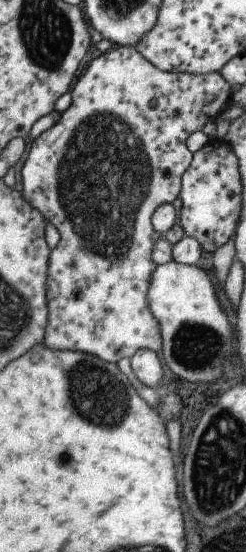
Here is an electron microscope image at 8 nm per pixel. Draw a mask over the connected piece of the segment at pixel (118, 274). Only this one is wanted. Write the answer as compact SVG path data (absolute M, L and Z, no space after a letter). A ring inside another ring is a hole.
M120 46L113 51L97 56L85 70L84 77L71 92L73 102L62 114L60 121L48 129L38 139L33 141L28 158L22 168L22 184L24 199L42 212L44 218L52 223L61 235L61 240L52 250L50 271L48 279L48 309L51 318L48 319L47 337L45 346L54 351L82 351L86 355L96 355L104 362L116 364L120 359L132 358L138 351L152 349L156 353L162 347L160 339L160 325L152 315L151 289L152 271L157 266L152 260L152 215L156 207L164 203L173 203L178 200L183 175L191 166L193 154L186 149L186 137L192 131L201 131L204 123L216 119L222 109L230 102L230 85L222 79L220 73L190 74L178 71L163 71L155 67L134 47Z

